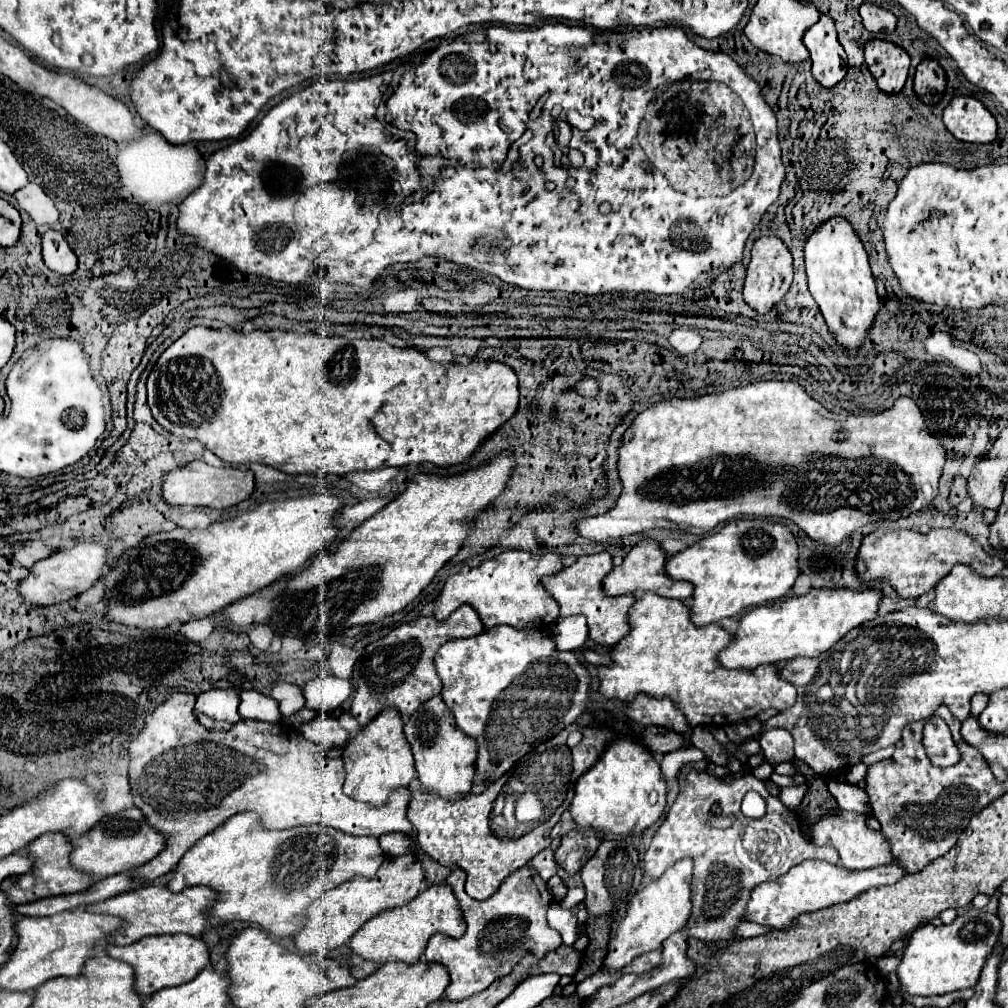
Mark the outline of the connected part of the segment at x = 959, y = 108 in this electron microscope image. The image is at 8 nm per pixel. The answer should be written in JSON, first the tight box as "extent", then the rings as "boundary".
{"extent":[943,96,997,144],"boundary":[[[953,96],[943,110],[947,130],[963,142],[987,144],[997,136],[997,122],[993,114],[975,96]]]}

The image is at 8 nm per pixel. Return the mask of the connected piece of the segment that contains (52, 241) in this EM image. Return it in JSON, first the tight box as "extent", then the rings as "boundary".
{"extent":[41,230,77,274],"boundary":[[[47,230],[41,238],[43,244],[43,260],[47,268],[57,274],[73,274],[77,270],[77,256],[73,254],[71,246],[67,244],[65,236],[55,230]]]}

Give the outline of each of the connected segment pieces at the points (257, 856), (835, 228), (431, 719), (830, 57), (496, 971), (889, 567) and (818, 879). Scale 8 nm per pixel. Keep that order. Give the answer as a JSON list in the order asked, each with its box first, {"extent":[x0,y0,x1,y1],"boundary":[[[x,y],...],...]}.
[{"extent":[169,812,383,936],"boundary":[[[241,812],[231,816],[225,824],[203,836],[177,864],[169,880],[173,892],[181,892],[189,886],[211,886],[219,892],[219,902],[213,906],[211,914],[215,920],[231,922],[245,920],[259,924],[263,930],[275,936],[293,936],[297,934],[307,920],[307,906],[319,900],[325,892],[337,888],[339,884],[355,876],[373,876],[381,866],[383,854],[379,838],[371,836],[351,836],[329,826],[295,826],[287,830],[267,830],[255,812]]]},{"extent":[805,216,879,354],"boundary":[[[833,216],[811,232],[811,236],[805,242],[805,266],[807,266],[809,292],[815,298],[815,302],[819,304],[819,310],[821,310],[829,330],[835,334],[835,340],[839,346],[843,346],[849,354],[855,354],[855,350],[863,344],[863,338],[879,310],[879,296],[875,290],[875,278],[871,272],[863,242],[847,218]]]},{"extent":[405,694,477,800],"boundary":[[[441,694],[429,698],[415,714],[409,716],[409,720],[405,722],[405,736],[415,756],[417,776],[429,792],[455,800],[471,790],[471,784],[477,774],[475,772],[477,742],[457,728],[455,718],[447,710]]]},{"extent":[803,16,847,88],"boundary":[[[821,16],[819,22],[805,32],[803,44],[811,52],[813,76],[821,86],[831,88],[843,80],[847,72],[847,54],[837,40],[835,22],[829,16]]]},{"extent":[425,864,563,1000],"boundary":[[[531,864],[507,876],[503,880],[503,886],[499,886],[493,898],[487,900],[475,900],[467,896],[465,878],[465,870],[455,868],[445,882],[453,888],[461,904],[467,922],[467,932],[461,938],[435,934],[429,938],[429,944],[425,948],[425,960],[443,964],[451,974],[451,984],[445,990],[445,996],[449,1000],[463,1000],[481,990],[487,990],[497,978],[507,976],[527,950],[537,956],[543,956],[563,944],[559,932],[553,930],[545,918],[553,898]]]},{"extent":[857,528,1007,598],"boundary":[[[937,528],[927,534],[915,530],[875,530],[863,538],[857,556],[857,572],[863,580],[885,578],[903,598],[919,598],[927,594],[943,574],[949,574],[955,564],[967,564],[983,576],[997,576],[1007,568],[1005,560],[987,554],[981,544],[967,532]]]},{"extent":[743,860,905,930],"boundary":[[[807,860],[799,866],[793,866],[781,878],[755,886],[743,918],[749,920],[749,922],[757,922],[757,924],[777,928],[777,930],[779,928],[791,928],[795,924],[795,918],[799,918],[801,914],[811,914],[811,912],[817,912],[821,908],[829,908],[833,904],[853,900],[855,896],[867,892],[869,888],[895,884],[903,876],[905,876],[905,870],[899,866],[899,860],[893,860],[891,864],[885,864],[885,866],[859,870],[859,872],[847,870],[839,864]]]}]

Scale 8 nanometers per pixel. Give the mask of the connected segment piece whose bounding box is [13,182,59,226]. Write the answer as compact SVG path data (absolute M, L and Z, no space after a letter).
M29 182L27 186L23 186L21 190L17 190L13 194L19 202L19 206L35 220L35 224L39 226L51 226L59 220L59 212L53 204L53 200L33 182Z

